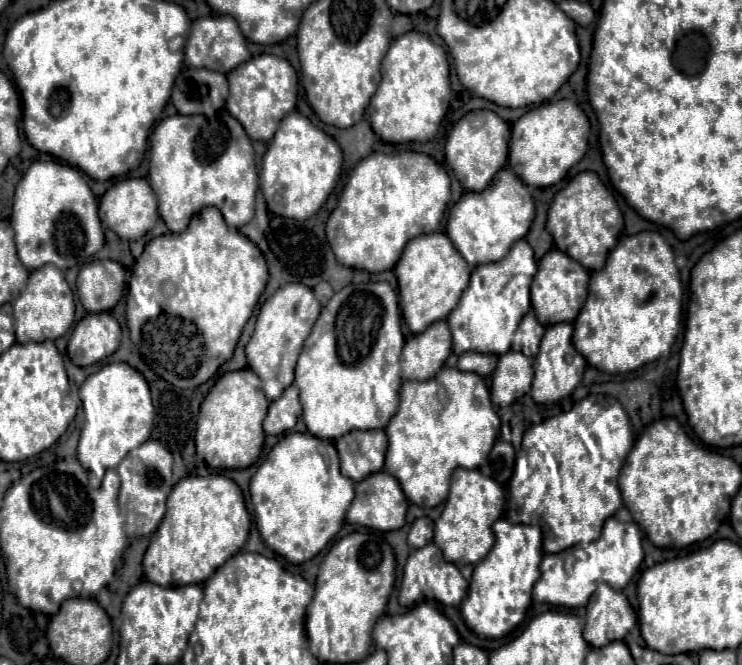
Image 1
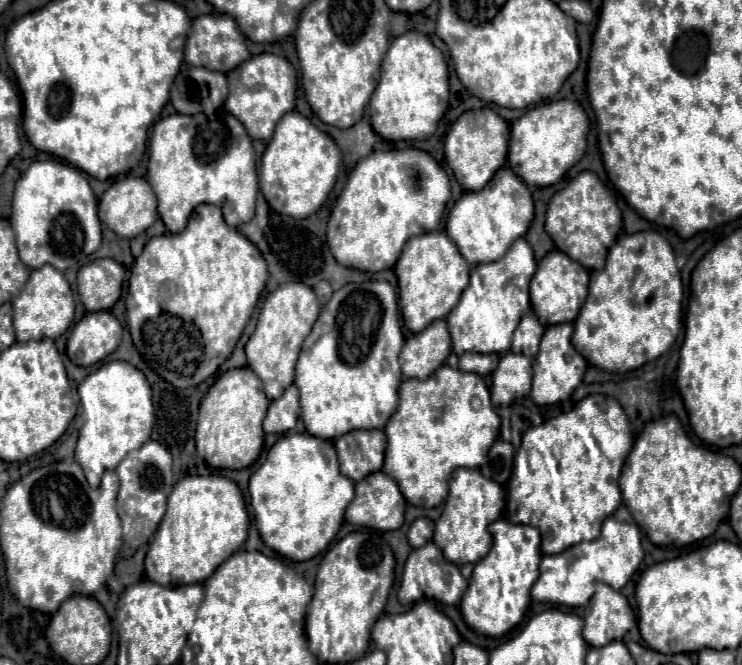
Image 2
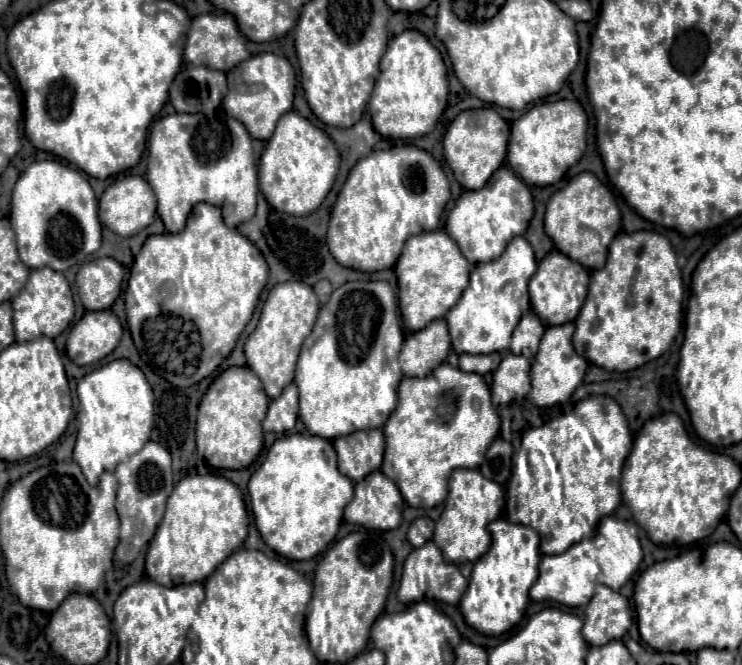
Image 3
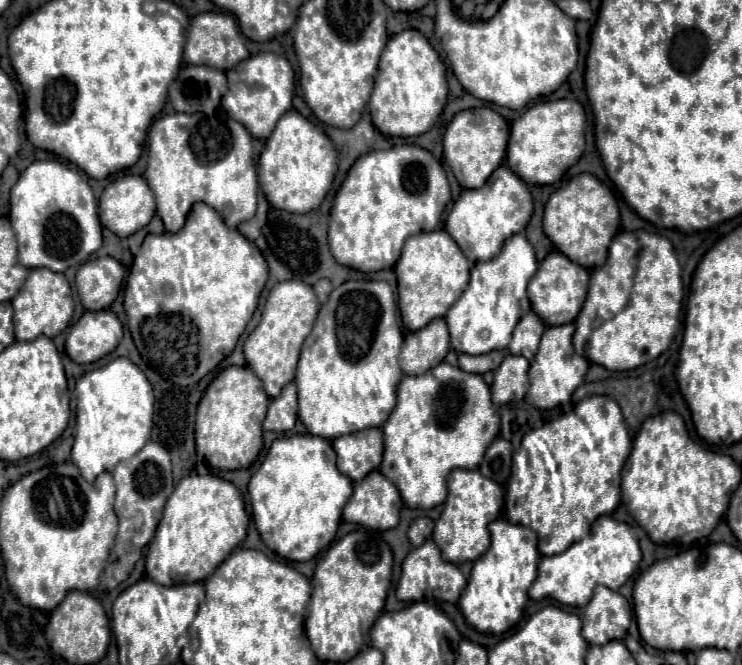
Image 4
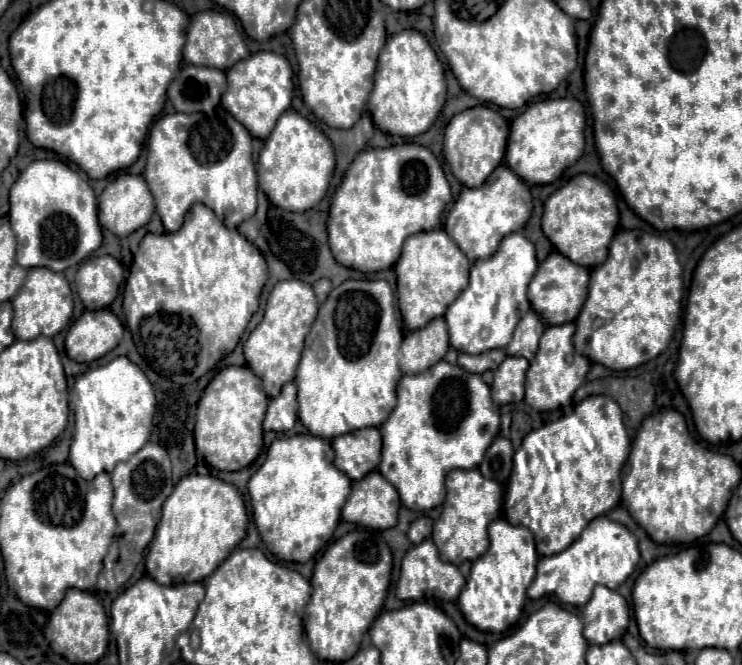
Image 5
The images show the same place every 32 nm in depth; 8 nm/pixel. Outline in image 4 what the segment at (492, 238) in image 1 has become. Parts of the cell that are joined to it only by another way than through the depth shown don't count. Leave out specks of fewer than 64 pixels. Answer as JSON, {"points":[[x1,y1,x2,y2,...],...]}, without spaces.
{"points":[[500,166,492,172,482,188,462,190,460,198,454,202,454,208,446,218,444,228,470,262,492,260,492,256,500,252,508,236,520,234,526,228,532,210,534,204,528,186,508,166]]}

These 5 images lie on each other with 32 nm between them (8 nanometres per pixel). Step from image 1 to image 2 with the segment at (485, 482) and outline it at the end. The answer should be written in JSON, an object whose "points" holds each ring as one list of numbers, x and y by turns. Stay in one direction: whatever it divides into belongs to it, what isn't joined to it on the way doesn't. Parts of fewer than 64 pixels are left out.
{"points":[[456,468,450,480,450,494,442,516,434,528,434,544,444,552,444,558,456,566,464,562,478,562,488,554,492,546,492,534,488,526,500,518,504,510,504,490,494,480,480,476,478,470]]}

